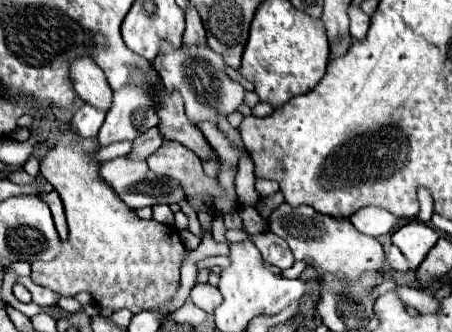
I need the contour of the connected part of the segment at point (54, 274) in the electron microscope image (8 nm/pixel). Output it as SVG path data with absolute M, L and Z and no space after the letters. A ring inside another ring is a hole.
M70 121L64 123L64 129L60 131L60 141L56 147L52 147L46 157L40 163L40 175L54 185L58 191L68 219L68 239L62 241L62 249L58 257L52 261L38 261L32 263L32 281L56 291L62 297L74 297L80 291L92 293L94 301L102 307L110 307L112 311L118 309L130 309L132 313L140 313L144 309L156 309L160 305L166 305L178 285L180 285L180 265L188 257L190 249L184 247L180 241L180 235L162 223L156 221L140 221L136 211L128 207L116 191L100 177L100 161L96 159L96 153L100 151L100 143L96 137L80 137Z

